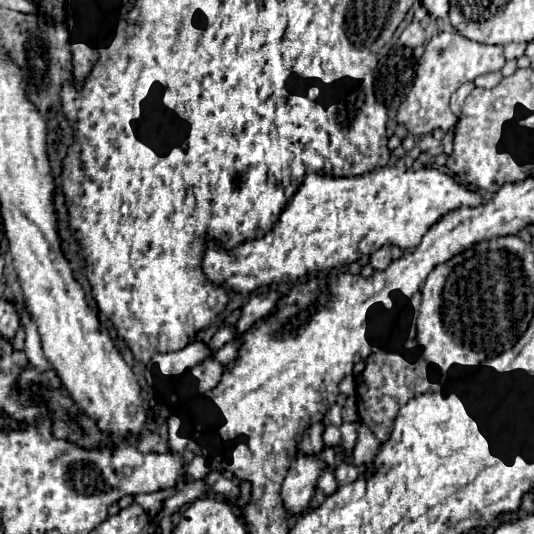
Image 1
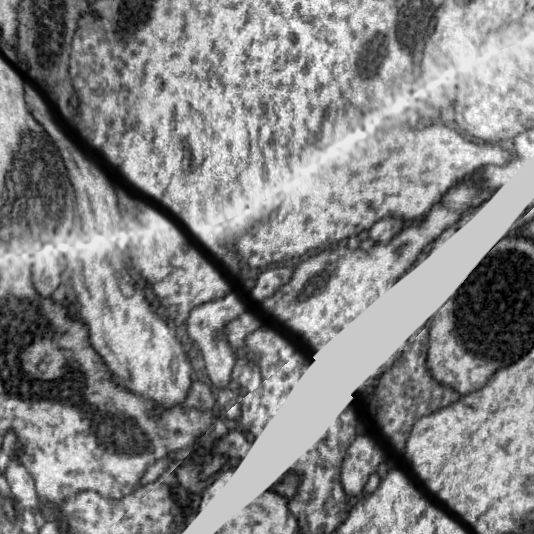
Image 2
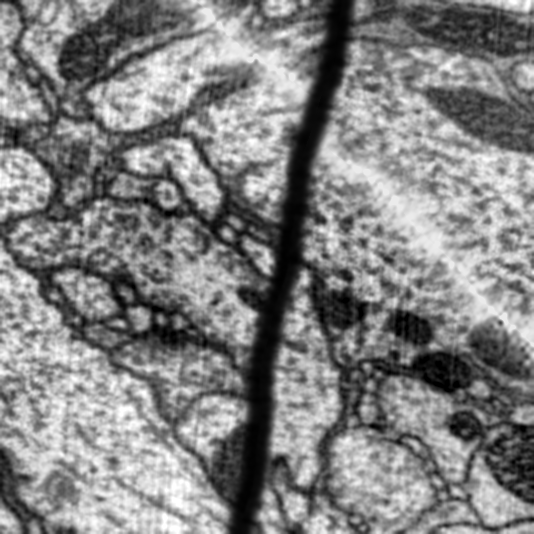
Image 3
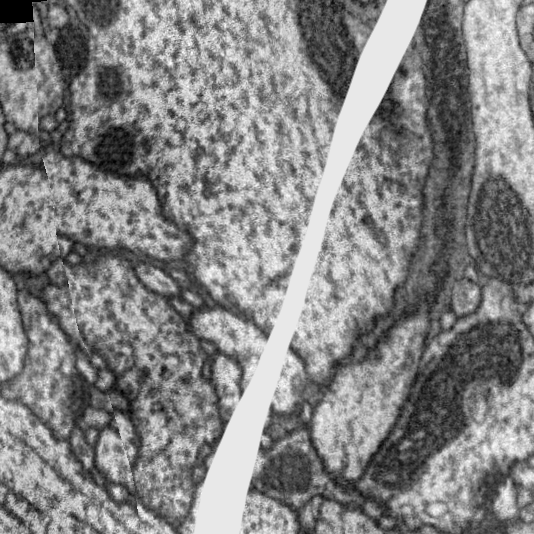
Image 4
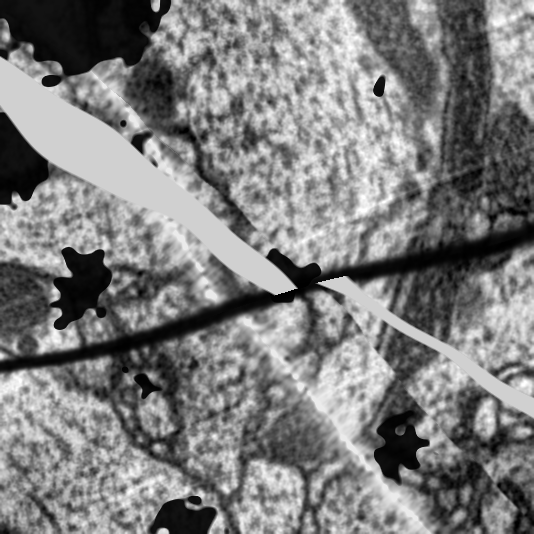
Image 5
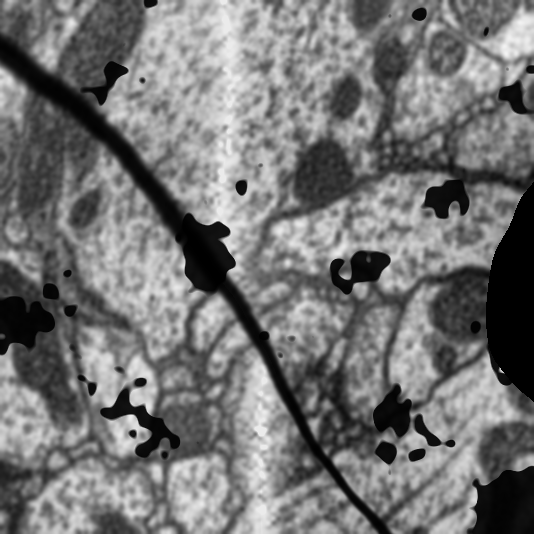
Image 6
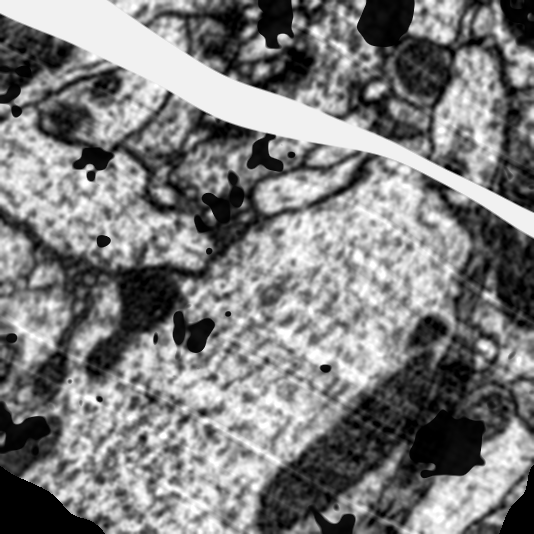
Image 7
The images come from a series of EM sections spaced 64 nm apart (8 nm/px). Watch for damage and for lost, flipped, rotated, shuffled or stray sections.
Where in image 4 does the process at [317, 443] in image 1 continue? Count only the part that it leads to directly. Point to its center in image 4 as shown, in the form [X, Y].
[118, 400]

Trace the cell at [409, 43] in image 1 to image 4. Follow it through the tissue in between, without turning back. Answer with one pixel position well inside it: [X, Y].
[57, 15]

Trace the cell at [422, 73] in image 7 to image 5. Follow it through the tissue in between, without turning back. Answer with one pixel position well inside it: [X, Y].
[282, 432]

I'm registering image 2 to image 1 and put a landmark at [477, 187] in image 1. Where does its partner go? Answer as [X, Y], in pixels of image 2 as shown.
[487, 144]

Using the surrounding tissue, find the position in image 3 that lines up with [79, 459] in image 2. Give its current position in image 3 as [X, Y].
[57, 20]

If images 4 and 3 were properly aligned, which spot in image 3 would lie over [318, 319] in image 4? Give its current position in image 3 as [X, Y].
[236, 129]

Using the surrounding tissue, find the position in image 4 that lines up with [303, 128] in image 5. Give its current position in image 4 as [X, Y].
[267, 188]

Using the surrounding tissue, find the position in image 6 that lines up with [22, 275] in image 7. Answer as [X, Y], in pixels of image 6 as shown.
[452, 134]

